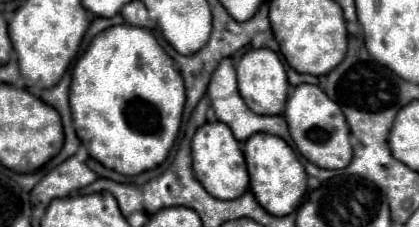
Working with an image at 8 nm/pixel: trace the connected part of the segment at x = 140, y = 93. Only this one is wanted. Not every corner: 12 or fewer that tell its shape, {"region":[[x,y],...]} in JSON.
{"region":[[98,33],[70,85],[74,129],[122,175],[158,167],[184,81],[156,37]]}

